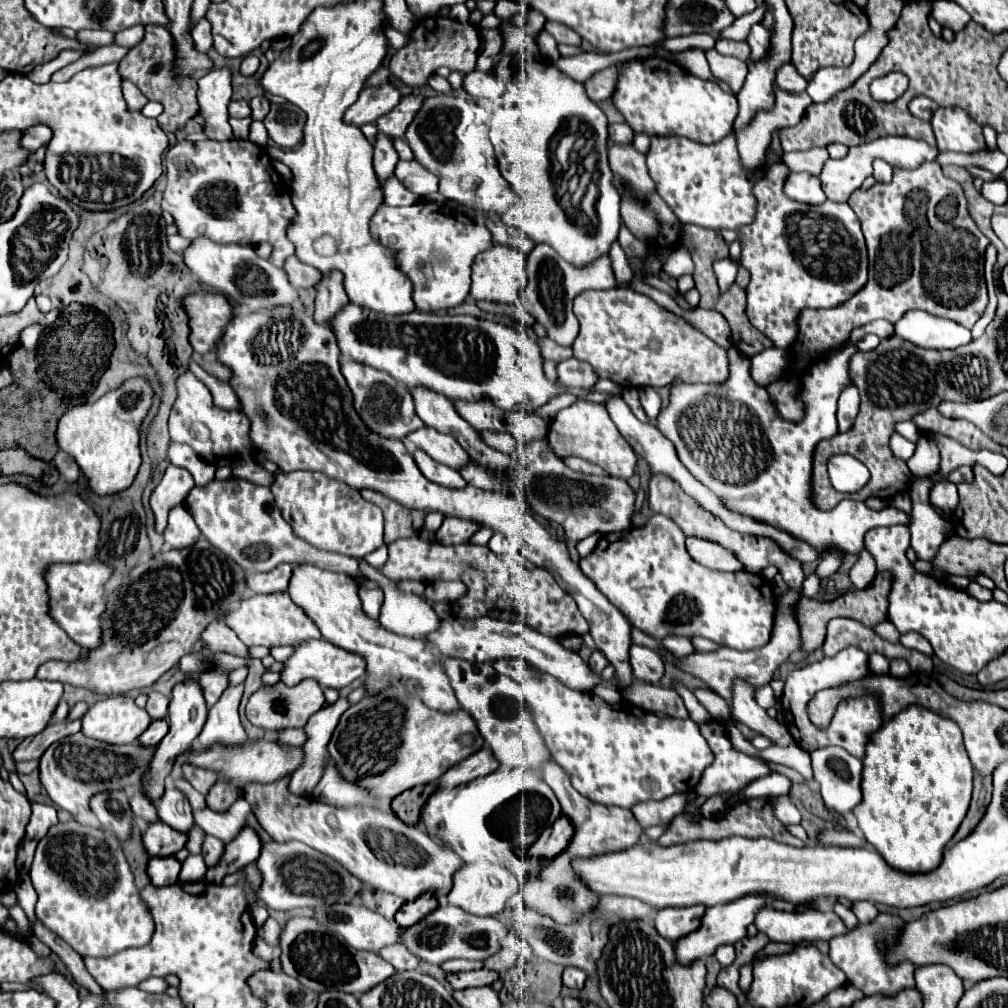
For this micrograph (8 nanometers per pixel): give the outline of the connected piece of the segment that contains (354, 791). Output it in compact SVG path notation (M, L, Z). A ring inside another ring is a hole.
M333 764L325 768L325 774L319 780L319 788L313 790L313 796L331 806L355 806L355 804L377 806L375 798L371 798L367 790L361 790L359 786L343 780Z

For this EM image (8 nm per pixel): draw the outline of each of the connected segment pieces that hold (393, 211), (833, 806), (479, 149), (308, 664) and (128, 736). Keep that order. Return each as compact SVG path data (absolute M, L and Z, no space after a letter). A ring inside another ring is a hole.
M421 200L405 208L381 206L371 224L371 236L395 254L397 268L413 284L417 310L437 312L465 302L471 286L471 262L477 254L493 246L487 226L477 224L465 212L447 204Z
M827 746L811 754L811 766L813 766L815 780L819 784L819 790L821 790L823 802L829 810L847 814L861 802L861 772L863 772L861 760L853 758L847 750L841 750L837 746L835 748Z
M437 94L433 98L425 98L423 106L409 124L405 138L415 154L415 160L439 178L441 196L475 210L503 214L515 202L515 194L497 168L493 146L489 142L487 120L489 116L479 104Z
M323 638L319 640L303 640L295 646L295 652L285 660L283 668L281 668L281 682L285 682L287 686L295 686L305 678L317 680L321 688L345 688L349 686L353 680L361 678L365 674L365 660L361 660L361 656L349 654L347 650L341 650L329 642L325 642Z
M111 696L93 704L81 718L81 732L105 744L131 744L149 726L151 718L129 696Z

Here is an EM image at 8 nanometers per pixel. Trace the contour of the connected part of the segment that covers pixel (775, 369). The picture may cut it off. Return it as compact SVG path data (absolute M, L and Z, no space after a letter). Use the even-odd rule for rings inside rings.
M777 348L763 350L763 352L759 352L759 354L755 354L751 358L753 380L759 382L761 386L779 380L781 374L787 370L787 366L789 366L787 352L785 350L777 350Z

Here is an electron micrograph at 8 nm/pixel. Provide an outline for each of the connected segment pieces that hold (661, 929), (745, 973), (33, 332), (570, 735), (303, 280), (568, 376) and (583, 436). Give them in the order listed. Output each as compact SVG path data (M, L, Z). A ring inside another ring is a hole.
M689 906L689 908L663 908L655 914L655 930L661 938L675 942L681 934L689 934L689 930L697 928L701 914L705 912L703 906Z
M745 964L740 969L739 988L743 990L743 994L747 996L751 990L751 982L753 982L752 964Z
M29 326L29 328L25 328L25 330L21 332L21 346L27 348L27 350L33 350L35 344L37 344L39 332L41 332L39 326Z
M501 660L493 664L499 674L513 678L523 686L529 706L533 708L535 724L545 738L545 744L553 756L553 760L569 774L571 784L585 798L599 802L603 806L621 806L633 808L639 802L647 800L663 800L675 792L693 792L699 782L703 770L713 762L713 752L699 732L699 726L693 720L677 720L677 718L659 718L651 712L645 712L627 700L619 704L607 704L593 692L579 692L567 688L563 682L545 674L541 670L527 670L521 660Z
M289 256L283 264L283 270L289 278L289 282L295 288L313 288L315 282L321 278L321 272L309 264L299 262L295 256Z
M569 358L557 364L557 374L559 374L559 382L571 388L591 388L599 378L593 372L593 368L587 362L581 362L577 358Z
M577 400L575 404L559 410L559 414L555 416L555 420L549 426L547 440L549 440L549 446L553 448L553 452L563 460L569 456L577 456L577 458L583 458L583 460L603 468L607 474L625 478L625 480L635 474L637 458L633 454L633 448L619 434L619 430L611 422L603 404Z

